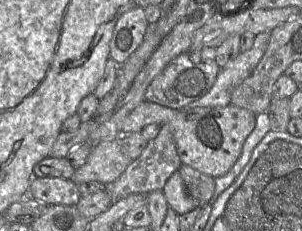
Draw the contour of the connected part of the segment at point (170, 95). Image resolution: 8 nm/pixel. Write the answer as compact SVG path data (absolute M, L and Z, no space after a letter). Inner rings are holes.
M184 52L172 59L146 89L145 101L160 104L172 109L183 109L190 103L205 96L214 85L220 67L215 60L193 63L189 53Z

